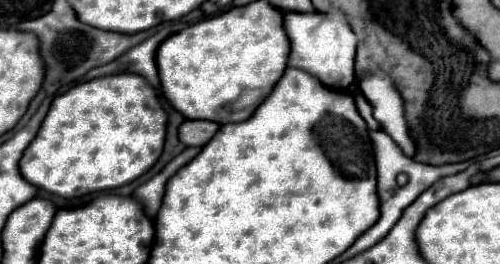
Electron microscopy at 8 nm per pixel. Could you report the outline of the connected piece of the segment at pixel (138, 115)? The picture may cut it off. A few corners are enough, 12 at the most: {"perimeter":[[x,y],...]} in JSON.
{"perimeter":[[136,74],[76,84],[20,160],[62,198],[130,184],[166,112]]}

